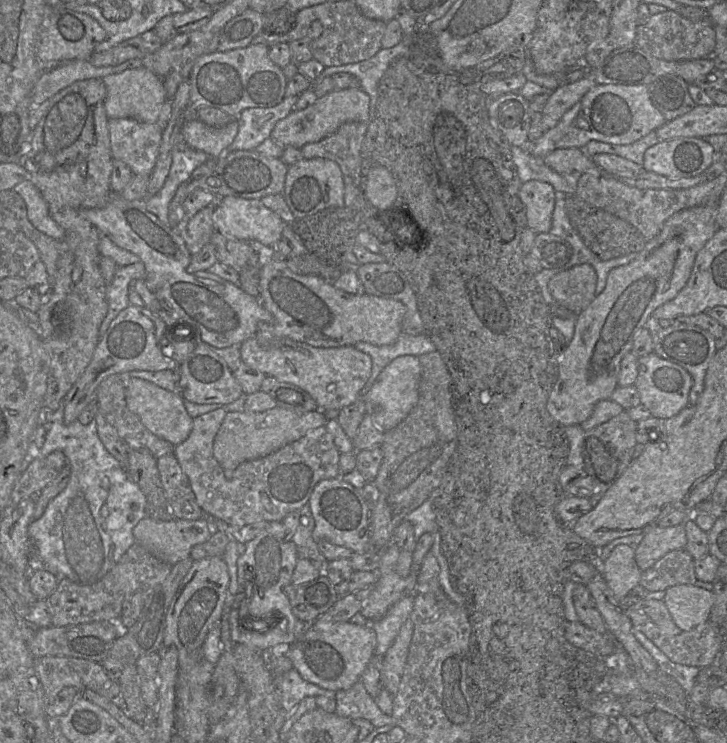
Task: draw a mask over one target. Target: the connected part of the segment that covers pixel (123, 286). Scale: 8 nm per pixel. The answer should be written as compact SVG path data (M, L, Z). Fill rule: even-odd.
M141 261L116 269L113 280L106 289L108 311L99 329L99 341L109 327L108 324L130 305L128 299L130 283L139 279L144 280L145 275L145 267Z

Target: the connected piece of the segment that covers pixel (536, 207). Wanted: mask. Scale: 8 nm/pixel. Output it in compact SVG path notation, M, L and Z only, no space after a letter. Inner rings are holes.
M528 181L522 183L519 198L525 207L527 228L536 234L548 233L556 204L556 192L553 187L540 181Z

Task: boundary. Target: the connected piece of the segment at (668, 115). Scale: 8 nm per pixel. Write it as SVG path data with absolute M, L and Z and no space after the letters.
M669 74L647 85L647 90L652 105L669 122L689 113L696 106L688 87L680 76Z

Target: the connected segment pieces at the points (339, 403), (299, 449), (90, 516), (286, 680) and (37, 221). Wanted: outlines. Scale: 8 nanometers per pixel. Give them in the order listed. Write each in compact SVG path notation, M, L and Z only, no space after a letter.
M255 335L240 344L240 356L248 367L306 391L316 401L318 409L321 411L341 410L358 400L359 392L368 381L372 368L371 357L354 346L313 347L289 338L257 338Z
M218 408L194 418L188 438L174 446L174 455L190 481L198 505L229 526L282 521L308 503L319 481L341 476L341 453L332 434L322 426L270 455L241 463L234 470L232 479L227 479L213 455L214 440L226 413L224 408Z
M65 399L55 412L44 409L42 423L47 432L46 440L35 458L45 458L54 451L63 452L71 468L70 480L66 488L48 504L44 514L33 520L28 527L28 536L33 546L29 571L44 569L59 579L67 578L81 585L91 585L111 571L126 551L136 543L133 530L139 521L147 517L146 497L102 444L95 420L87 425L78 420L64 424L64 401Z
M292 668L281 678L275 678L275 685L280 695L281 705L286 713L290 714L306 697L325 696L336 698L336 692L324 689L302 678L299 672Z
M30 179L17 184L13 191L24 200L27 208L27 216L32 225L50 238L62 241L64 230L53 220L49 213L49 207L38 189Z

